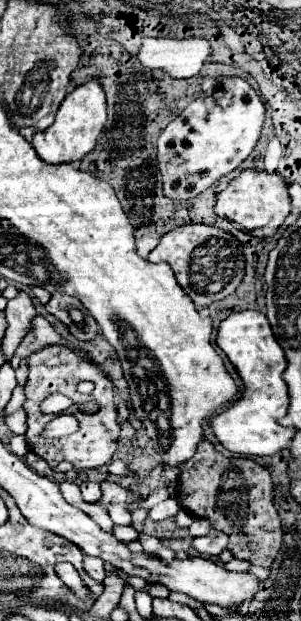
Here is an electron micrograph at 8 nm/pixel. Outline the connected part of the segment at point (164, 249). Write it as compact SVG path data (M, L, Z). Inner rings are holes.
M204 223L178 225L172 231L168 231L160 239L158 247L148 255L148 261L150 263L166 261L174 269L178 283L192 297L196 307L206 307L214 301L232 295L242 283L246 273L246 261L238 239L234 239L234 235L222 231L220 227L210 227Z

